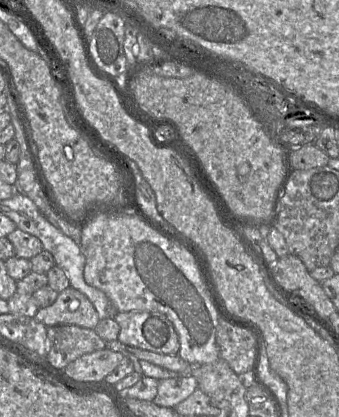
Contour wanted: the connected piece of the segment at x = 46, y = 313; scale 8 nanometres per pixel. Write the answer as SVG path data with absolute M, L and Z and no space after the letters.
M71 286L60 292L53 304L38 309L34 319L47 327L76 325L88 329L94 329L100 320L90 300Z

